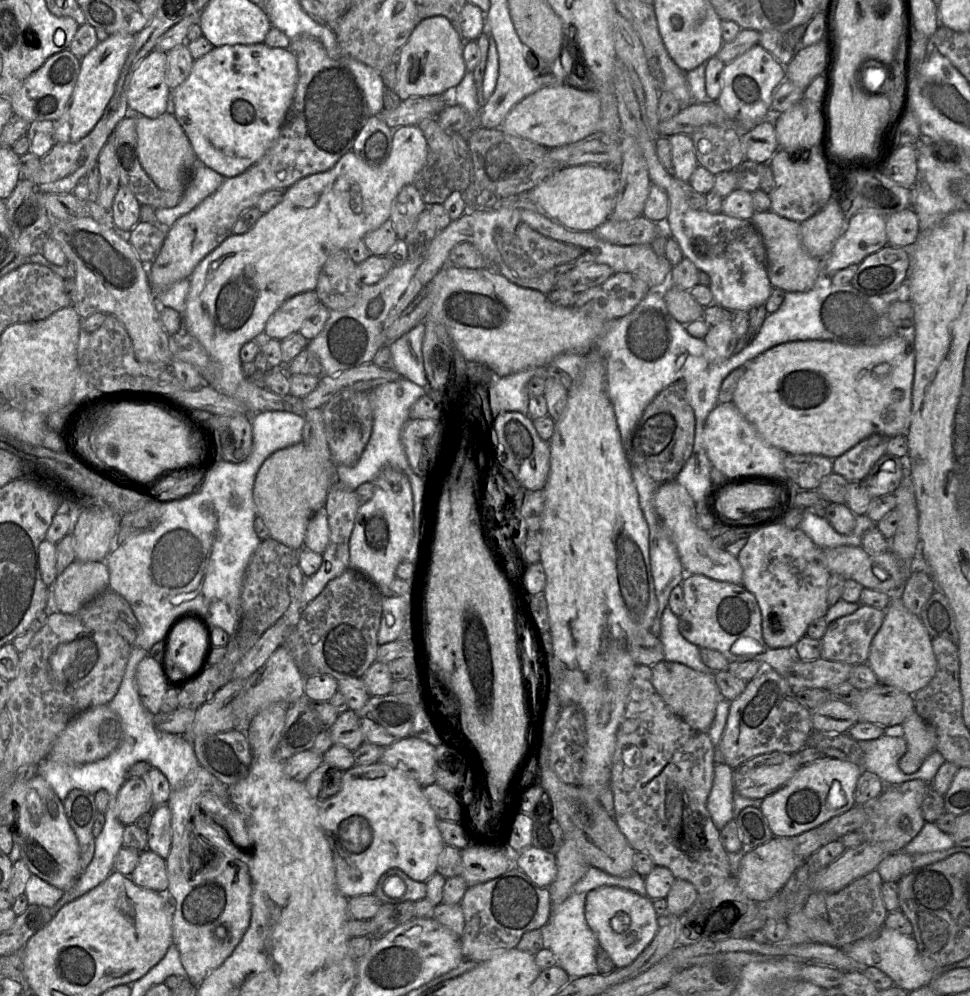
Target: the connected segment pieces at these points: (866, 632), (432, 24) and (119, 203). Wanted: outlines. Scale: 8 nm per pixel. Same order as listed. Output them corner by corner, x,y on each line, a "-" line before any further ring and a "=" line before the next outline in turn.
861,604
852,614
832,621
820,639
820,658
851,665
866,663
872,639
884,617
885,611
=
444,16
421,20
405,45
399,50
395,93
400,99
450,94
463,79
466,65
463,58
464,40
=
120,184
110,210
116,230
129,232
140,221
140,205
131,190

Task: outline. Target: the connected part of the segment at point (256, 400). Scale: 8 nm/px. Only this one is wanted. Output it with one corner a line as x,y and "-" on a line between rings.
417,125
400,126
393,131
391,152
388,159
382,165
378,167
371,167
352,150
345,153
331,169
306,176
287,188
282,201
268,212
263,213
250,230
243,234
231,233
224,241
221,242
220,245
218,245
199,262
189,277
190,289
186,299
186,309
182,316
185,330
197,339
204,346
211,358
221,366
220,376
215,378
215,380
211,383
205,384
218,388
227,396
237,398
245,405
246,409
251,414
264,411
287,411
303,417
307,411
312,410
304,407
302,398
295,397
291,394
277,395
265,386
257,385
253,381
248,380
243,373
243,363
239,357
240,349
246,342
250,340
258,340
264,336
263,333
267,321
287,299
303,292
315,290
319,273
330,255
339,250
346,250
351,243
360,239
363,240
366,234
380,227
386,220
390,220
393,200
404,186
407,184
413,184
416,175
426,164
428,156
429,148
427,140
419,127

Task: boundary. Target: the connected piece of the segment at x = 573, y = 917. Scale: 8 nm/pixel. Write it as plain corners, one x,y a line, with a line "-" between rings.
589,867
585,875
573,887
570,895
559,905
553,905
549,921
541,927
544,948
551,950
557,966
563,968
570,978
578,978
598,973
596,954
598,941
585,919
585,901
587,894
602,886
619,887
647,896
645,877
636,872
626,876
613,876
598,868

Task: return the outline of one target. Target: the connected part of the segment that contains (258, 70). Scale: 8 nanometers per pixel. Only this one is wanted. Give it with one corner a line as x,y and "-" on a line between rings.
264,43
213,47
210,52
195,59
188,77
176,88
171,89
172,100
174,102
174,116
188,137
197,158
203,164
221,174
224,178
231,178
243,173
260,160
277,140
295,94
297,79
297,59
295,54
289,48
273,48

